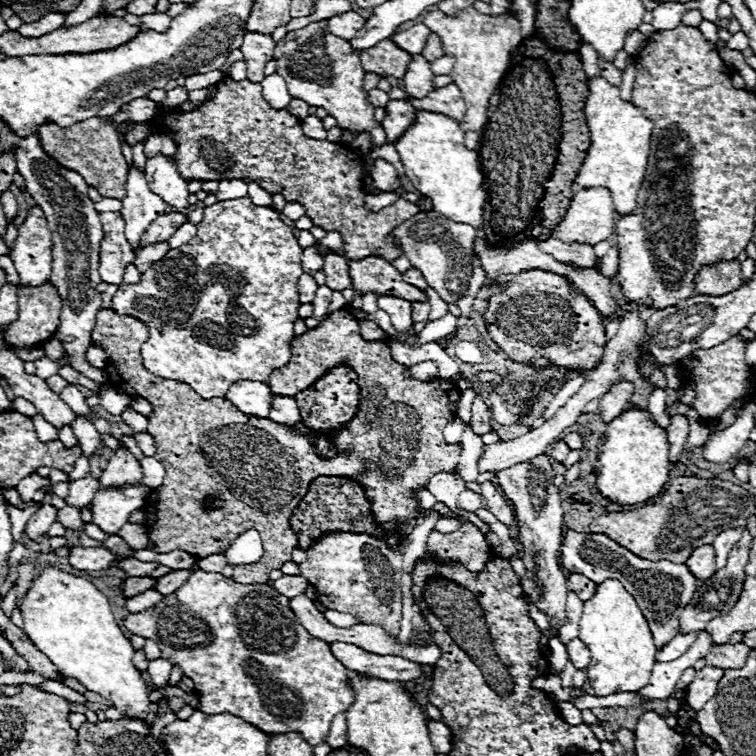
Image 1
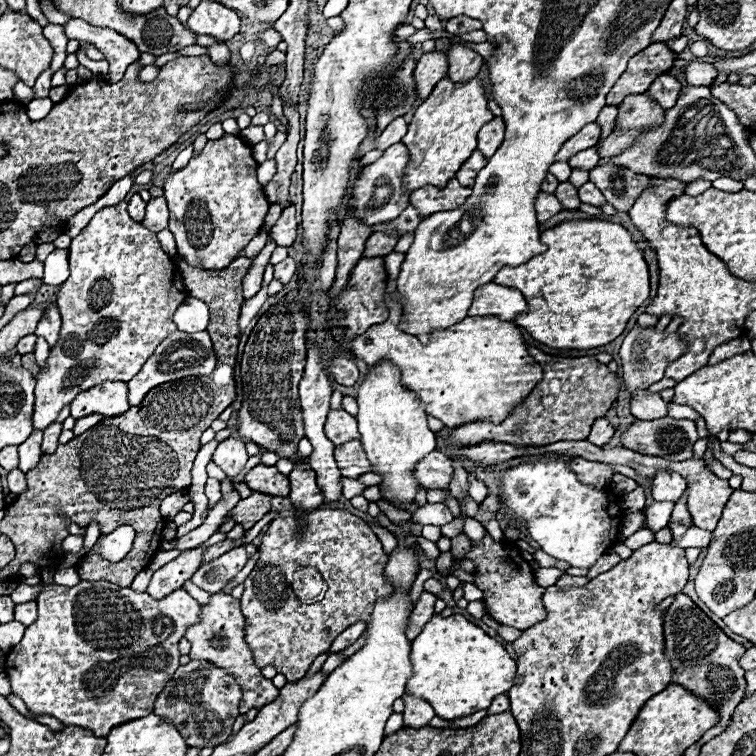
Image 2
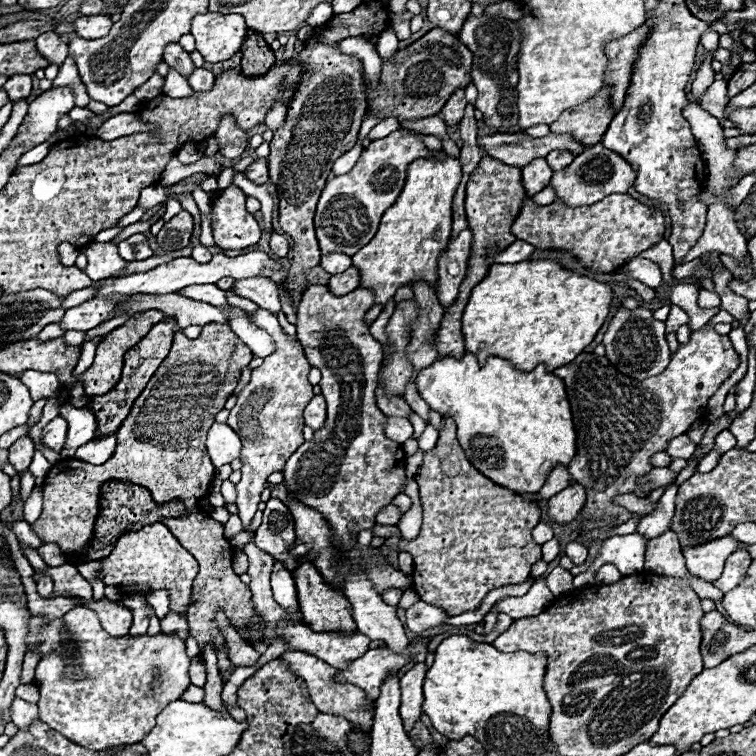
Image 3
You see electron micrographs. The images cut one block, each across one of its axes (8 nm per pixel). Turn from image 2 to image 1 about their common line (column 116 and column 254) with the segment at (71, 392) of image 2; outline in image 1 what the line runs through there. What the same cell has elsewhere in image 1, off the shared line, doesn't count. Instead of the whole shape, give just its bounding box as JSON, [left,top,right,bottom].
[110,198,302,398]

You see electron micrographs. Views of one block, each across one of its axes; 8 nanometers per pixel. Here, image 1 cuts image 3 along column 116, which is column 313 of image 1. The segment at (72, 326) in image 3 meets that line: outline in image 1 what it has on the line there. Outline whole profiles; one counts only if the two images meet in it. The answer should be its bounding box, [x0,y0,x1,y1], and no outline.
[312,286,332,318]

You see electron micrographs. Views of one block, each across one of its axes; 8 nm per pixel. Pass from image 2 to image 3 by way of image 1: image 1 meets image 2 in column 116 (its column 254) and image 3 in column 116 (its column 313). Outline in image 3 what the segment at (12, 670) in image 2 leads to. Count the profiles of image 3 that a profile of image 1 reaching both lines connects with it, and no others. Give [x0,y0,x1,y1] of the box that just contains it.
[36,606,190,750]

